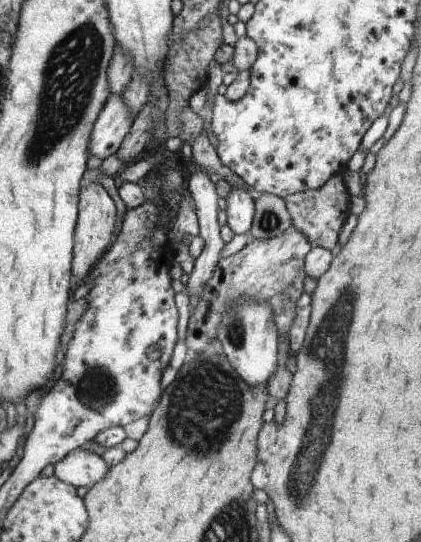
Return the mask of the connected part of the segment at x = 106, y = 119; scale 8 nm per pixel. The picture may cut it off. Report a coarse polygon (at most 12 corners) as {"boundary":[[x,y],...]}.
{"boundary":[[111,94],[90,139],[105,161],[120,150],[133,122],[122,94]]}

